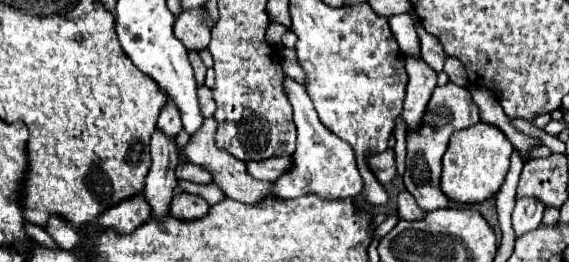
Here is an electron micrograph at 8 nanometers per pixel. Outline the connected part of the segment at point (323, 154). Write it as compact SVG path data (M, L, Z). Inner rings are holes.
M285 78L285 90L293 106L293 118L297 126L297 150L293 154L295 166L273 182L277 196L283 200L291 200L305 194L317 194L319 198L351 198L361 194L363 178L357 170L353 148L321 124L317 112L313 110L309 94L305 94L305 88L301 84L291 78Z

